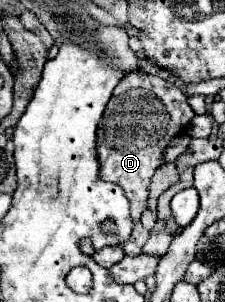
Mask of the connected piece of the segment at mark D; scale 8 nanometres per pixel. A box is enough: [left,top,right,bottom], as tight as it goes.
[98,69,194,255]

